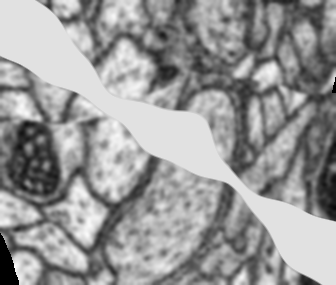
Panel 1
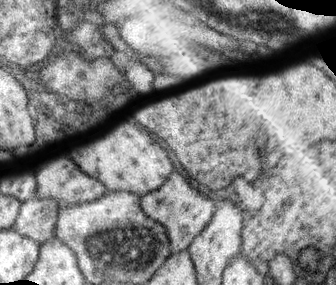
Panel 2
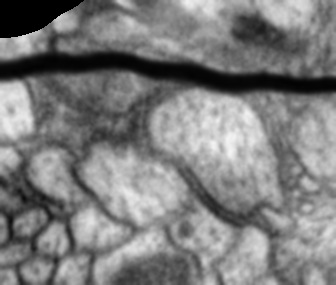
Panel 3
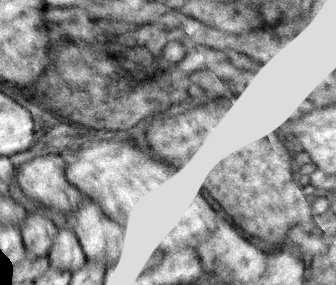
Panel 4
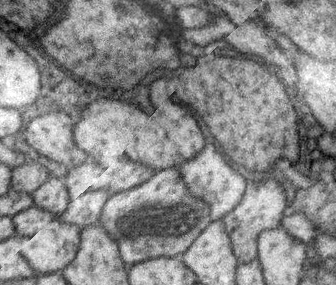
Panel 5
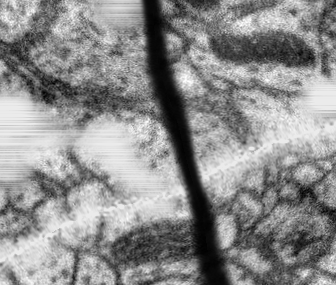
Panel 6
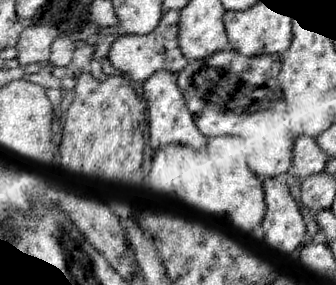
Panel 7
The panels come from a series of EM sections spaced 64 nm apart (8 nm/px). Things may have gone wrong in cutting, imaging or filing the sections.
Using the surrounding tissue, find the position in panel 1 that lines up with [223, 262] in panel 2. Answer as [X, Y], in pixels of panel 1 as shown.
[47, 250]

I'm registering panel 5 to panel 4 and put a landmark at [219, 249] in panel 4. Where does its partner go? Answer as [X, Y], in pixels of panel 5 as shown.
[204, 176]

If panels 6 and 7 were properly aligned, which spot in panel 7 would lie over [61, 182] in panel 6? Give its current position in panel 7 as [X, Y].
[284, 182]

